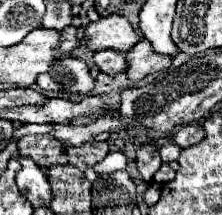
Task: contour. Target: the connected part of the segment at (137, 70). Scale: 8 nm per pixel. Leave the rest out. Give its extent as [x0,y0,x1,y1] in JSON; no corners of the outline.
[126,38,172,82]

